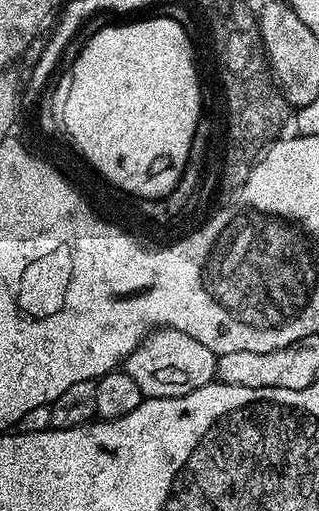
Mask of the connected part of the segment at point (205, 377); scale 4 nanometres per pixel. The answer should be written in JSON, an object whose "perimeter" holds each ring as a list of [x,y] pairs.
{"perimeter":[[[155,329],[126,356],[124,371],[136,379],[143,398],[183,397],[200,387],[211,384],[218,372],[218,357],[200,339],[184,335],[184,331]]]}

